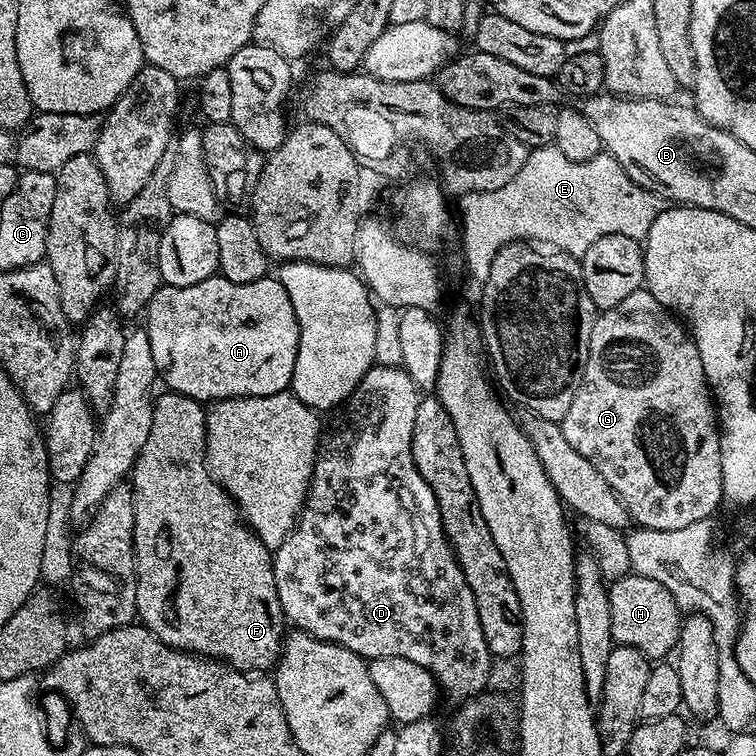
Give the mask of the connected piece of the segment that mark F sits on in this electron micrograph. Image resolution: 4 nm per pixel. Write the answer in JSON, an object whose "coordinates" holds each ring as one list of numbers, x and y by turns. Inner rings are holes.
{"coordinates":[[164,390,155,397,152,405,154,422,150,422,150,435,142,445,142,450,136,459,130,473,130,487,134,498,134,550,136,551,136,614,145,628,148,628,162,642,172,648,179,648,182,652,194,652,198,656,207,656,210,660,218,660,222,664,229,664,240,672,249,674,264,674,275,669,280,658,286,635,286,621,284,611,278,598,278,590,274,582,272,569,273,553,257,538,240,514,240,507,236,505,227,490,210,474,206,454,206,418,205,405,201,401,190,398,181,392]]}

